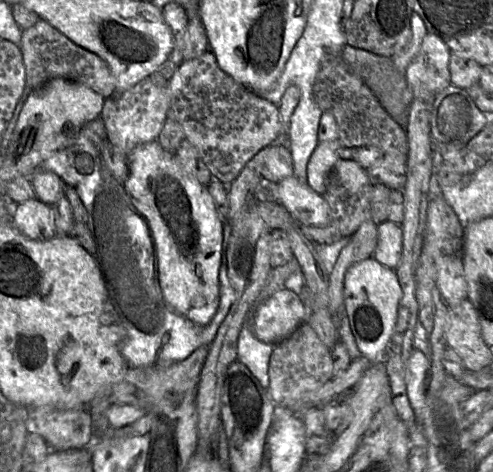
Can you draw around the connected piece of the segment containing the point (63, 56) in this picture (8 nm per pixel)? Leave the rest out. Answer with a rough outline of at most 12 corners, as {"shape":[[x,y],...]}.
{"shape":[[40,18],[22,30],[21,98],[54,78],[108,98],[115,78],[97,54]]}

